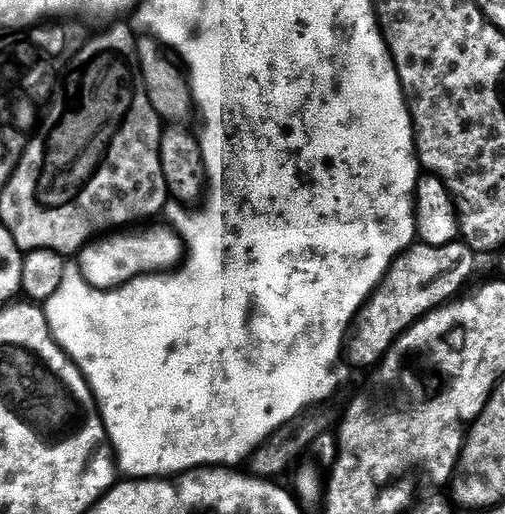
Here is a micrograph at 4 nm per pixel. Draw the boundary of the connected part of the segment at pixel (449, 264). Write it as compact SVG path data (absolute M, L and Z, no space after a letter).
M458 240L442 246L414 244L393 261L381 285L373 291L368 302L362 306L347 334L343 354L353 366L376 367L384 359L393 343L426 314L454 299L456 294L473 274L479 261L470 246Z

